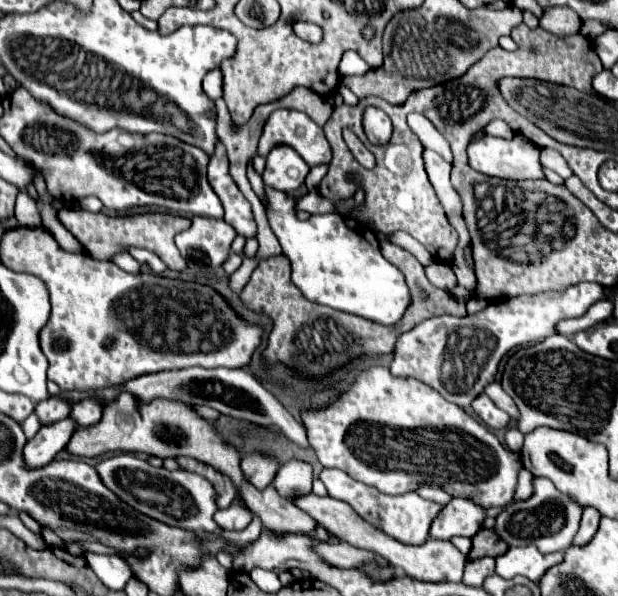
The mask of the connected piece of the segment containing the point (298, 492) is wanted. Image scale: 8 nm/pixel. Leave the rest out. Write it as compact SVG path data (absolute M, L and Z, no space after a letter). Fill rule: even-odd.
M291 459L283 467L279 467L279 471L273 479L273 487L277 489L277 493L281 497L297 499L297 497L311 493L311 481L313 481L311 465Z

